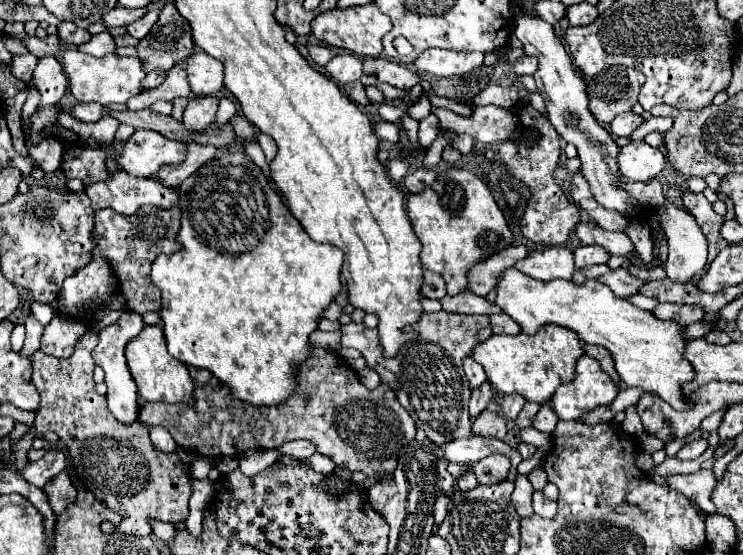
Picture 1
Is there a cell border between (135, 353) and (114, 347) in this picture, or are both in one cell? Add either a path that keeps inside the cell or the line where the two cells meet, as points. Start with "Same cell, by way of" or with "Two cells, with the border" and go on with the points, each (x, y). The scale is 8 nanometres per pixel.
Two cells, with the border (140, 402), (136, 383), (127, 365), (125, 349), (128, 342), (138, 336), (145, 325)

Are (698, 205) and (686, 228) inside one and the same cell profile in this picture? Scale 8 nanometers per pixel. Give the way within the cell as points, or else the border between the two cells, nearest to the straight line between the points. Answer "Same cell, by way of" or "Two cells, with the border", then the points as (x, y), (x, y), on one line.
Two cells, with the border (686, 209), (694, 215), (698, 226), (700, 226), (707, 238), (708, 255), (705, 271)

